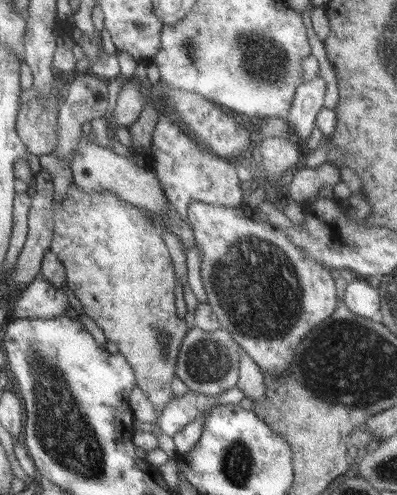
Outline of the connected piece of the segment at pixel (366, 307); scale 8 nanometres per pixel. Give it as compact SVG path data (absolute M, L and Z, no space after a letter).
M358 277L346 285L342 299L344 299L342 303L354 315L364 317L364 319L372 319L380 311L380 295L378 295L378 291L368 281L362 281L362 279L358 281Z

